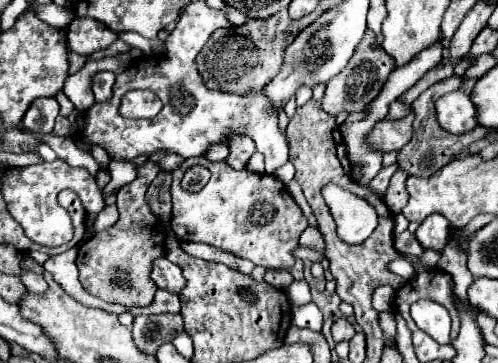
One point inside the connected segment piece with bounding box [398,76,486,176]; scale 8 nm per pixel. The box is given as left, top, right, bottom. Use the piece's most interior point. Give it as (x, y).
(431, 147)

